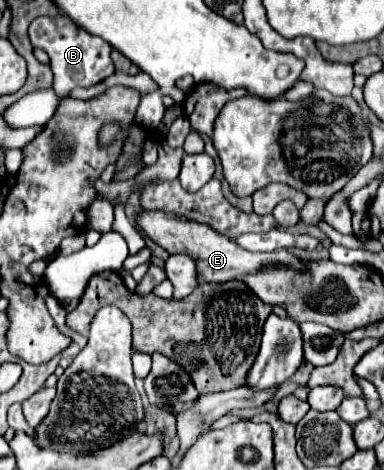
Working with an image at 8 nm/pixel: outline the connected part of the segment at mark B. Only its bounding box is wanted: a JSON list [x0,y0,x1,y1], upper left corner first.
[28,16,114,98]

